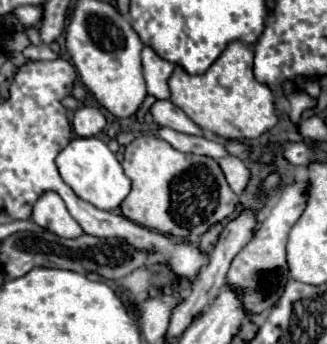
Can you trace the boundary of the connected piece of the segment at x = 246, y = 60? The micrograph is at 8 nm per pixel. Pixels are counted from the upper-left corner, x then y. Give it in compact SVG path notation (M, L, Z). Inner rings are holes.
M240 40L230 42L220 58L204 74L188 74L176 66L168 86L170 102L182 108L200 128L210 130L226 140L252 140L276 124L274 94L252 74L252 48Z

